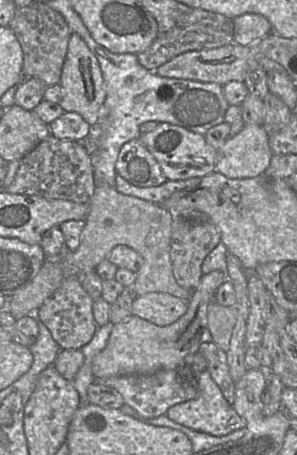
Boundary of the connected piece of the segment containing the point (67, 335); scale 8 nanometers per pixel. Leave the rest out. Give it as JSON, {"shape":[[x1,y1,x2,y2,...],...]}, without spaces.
{"shape":[[81,276,65,277,61,285,35,312,34,316,50,331,60,349,81,349,90,342,98,327,93,315,94,300,88,295,81,284]]}

